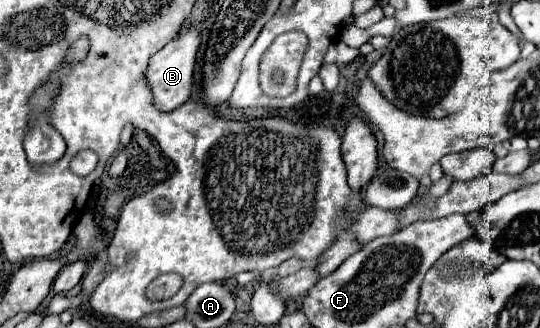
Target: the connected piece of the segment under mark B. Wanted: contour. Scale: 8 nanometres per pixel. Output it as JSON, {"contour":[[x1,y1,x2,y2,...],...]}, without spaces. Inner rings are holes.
{"contour":[[183,26,179,36,171,40,167,46,163,46,149,62,147,68,147,78,157,102,157,108,163,112,169,112,183,102,187,102,193,94,193,74,195,74,195,62,197,62,197,52,201,46,201,30,197,26]]}

